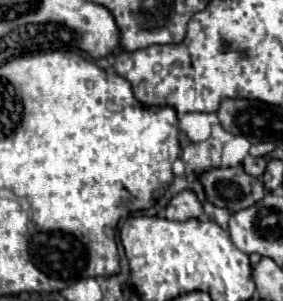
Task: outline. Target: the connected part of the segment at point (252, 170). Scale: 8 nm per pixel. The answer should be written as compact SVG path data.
M246 156L246 158L242 160L242 164L244 164L246 172L248 172L250 176L256 176L256 178L260 178L260 176L264 174L264 170L266 170L266 158L254 158L254 156Z

